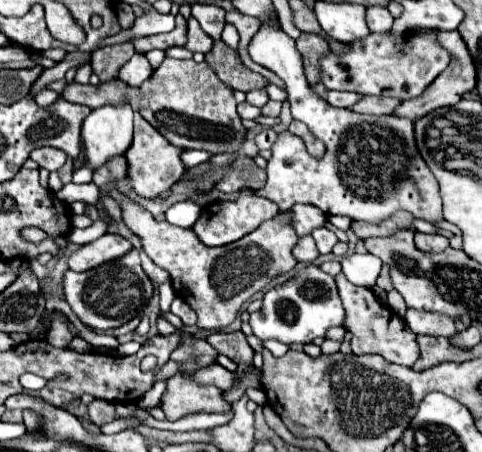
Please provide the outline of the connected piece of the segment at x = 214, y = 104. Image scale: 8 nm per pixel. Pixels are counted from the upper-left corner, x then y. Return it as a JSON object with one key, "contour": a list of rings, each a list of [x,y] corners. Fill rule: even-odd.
{"contour":[[[166,57],[164,63],[152,73],[140,87],[128,87],[120,79],[112,79],[102,85],[78,85],[66,83],[62,97],[72,103],[82,103],[96,109],[106,103],[130,103],[152,127],[156,127],[172,145],[184,149],[204,149],[210,153],[236,153],[246,129],[236,113],[234,89],[224,85],[208,63],[196,63],[194,59],[178,61]]]}

